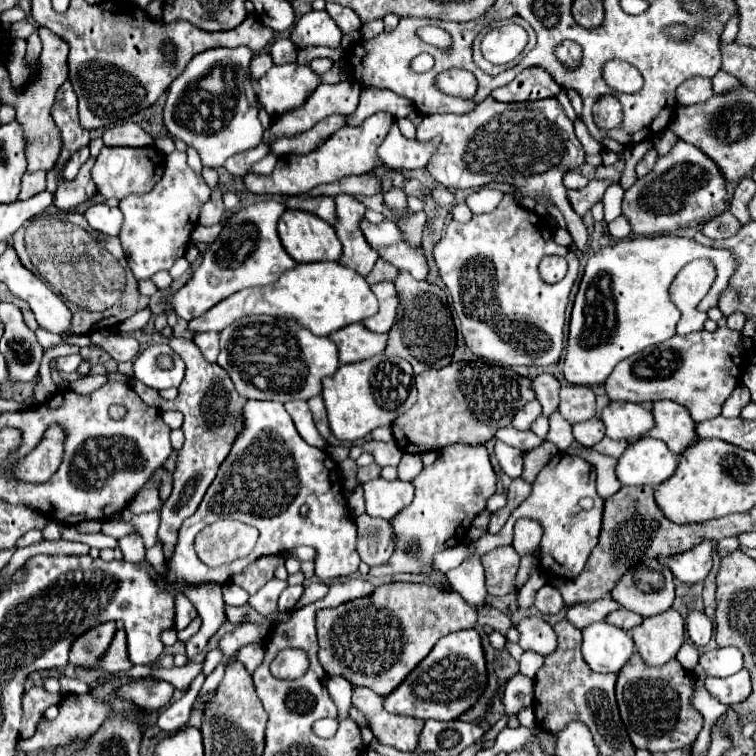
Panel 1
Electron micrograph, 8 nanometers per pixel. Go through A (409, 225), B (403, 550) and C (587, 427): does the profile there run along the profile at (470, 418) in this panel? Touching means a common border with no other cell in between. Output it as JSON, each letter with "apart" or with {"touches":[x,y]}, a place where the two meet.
{"A":"apart","B":{"touches":[463,444]},"C":"apart"}

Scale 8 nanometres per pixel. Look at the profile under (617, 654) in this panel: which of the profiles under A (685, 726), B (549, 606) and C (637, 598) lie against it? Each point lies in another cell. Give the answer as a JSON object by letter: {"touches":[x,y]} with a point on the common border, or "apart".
{"A":{"touches":[626,662]},"B":"apart","C":"apart"}

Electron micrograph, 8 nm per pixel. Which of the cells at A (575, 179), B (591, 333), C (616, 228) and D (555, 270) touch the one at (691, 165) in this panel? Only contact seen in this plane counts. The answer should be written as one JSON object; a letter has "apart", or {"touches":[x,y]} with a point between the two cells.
{"A":"apart","B":{"touches":[658,235]},"C":{"touches":[629,222]},"D":"apart"}

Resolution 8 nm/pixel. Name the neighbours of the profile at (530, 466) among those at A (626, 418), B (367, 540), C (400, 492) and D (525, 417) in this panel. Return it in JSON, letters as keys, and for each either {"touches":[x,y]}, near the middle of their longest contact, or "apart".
{"A":"apart","B":"apart","C":"apart","D":"apart"}

